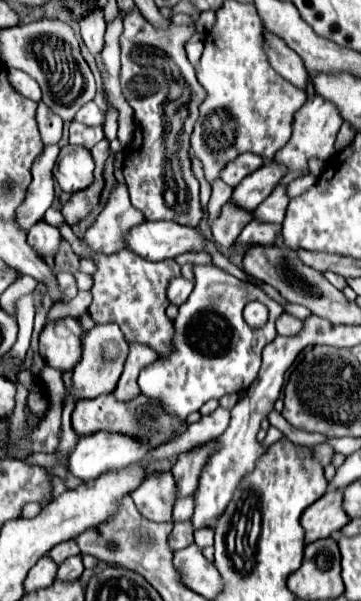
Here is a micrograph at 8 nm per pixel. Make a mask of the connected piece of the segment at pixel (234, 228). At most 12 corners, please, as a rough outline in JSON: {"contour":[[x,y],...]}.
{"contour":[[229,200],[211,224],[215,242],[229,248],[253,212]]}

